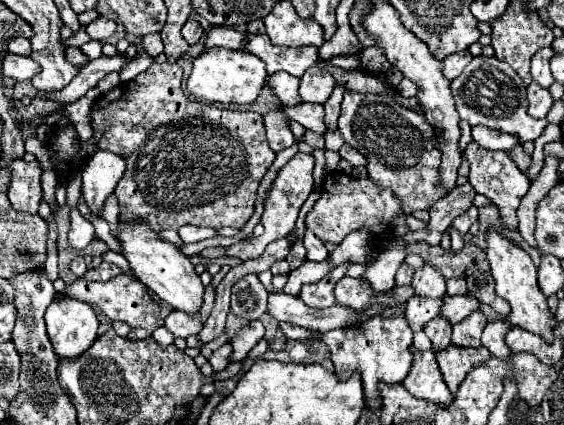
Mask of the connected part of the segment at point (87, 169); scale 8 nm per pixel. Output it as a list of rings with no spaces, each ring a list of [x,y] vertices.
[[[112,151],[94,153],[82,169],[82,197],[94,217],[102,215],[106,199],[114,193],[116,181],[124,175],[126,159]]]

